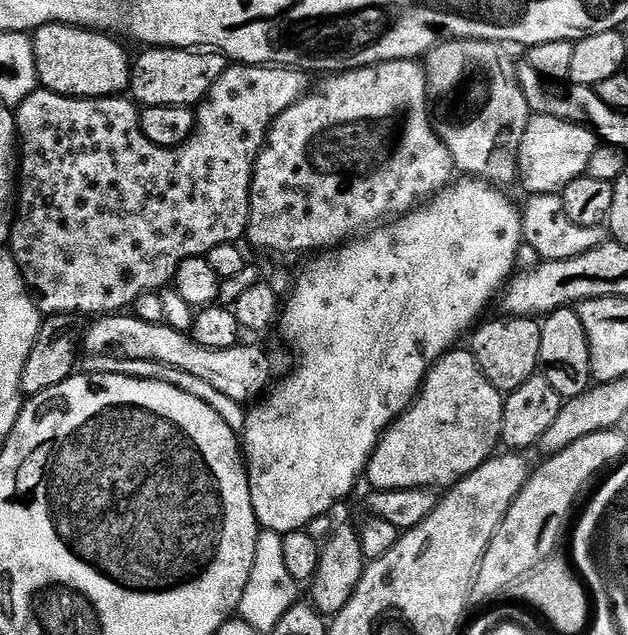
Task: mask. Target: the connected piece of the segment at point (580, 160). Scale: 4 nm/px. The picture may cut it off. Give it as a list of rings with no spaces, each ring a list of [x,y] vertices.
[[[532,114],[526,124],[526,136],[522,136],[520,149],[520,174],[526,182],[527,193],[560,194],[575,178],[585,177],[597,145],[598,139],[588,126],[545,114]]]

